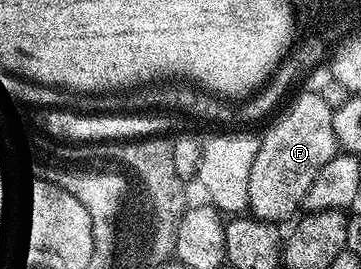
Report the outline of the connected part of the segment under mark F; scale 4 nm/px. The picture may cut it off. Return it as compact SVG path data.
M321 92L302 93L283 113L282 111L283 109L270 121L275 120L267 127L266 134L261 134L258 154L252 163L252 175L248 181L248 209L259 221L283 223L282 221L288 220L298 208L301 210L308 195L308 187L312 187L314 180L322 173L324 163L328 163L328 159L340 152L336 131L332 129L334 111L328 107L328 103L324 103Z

